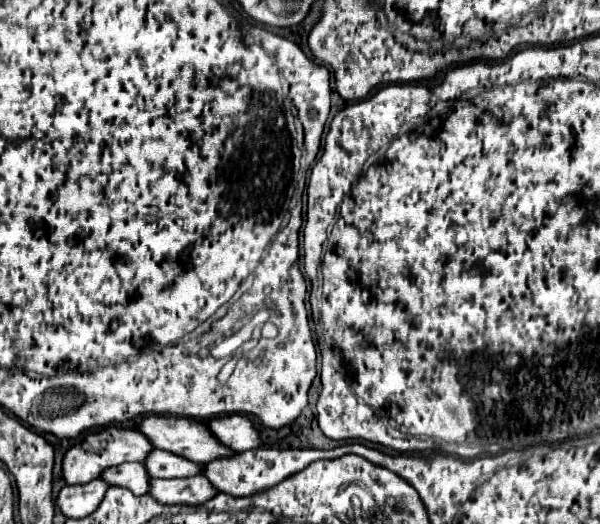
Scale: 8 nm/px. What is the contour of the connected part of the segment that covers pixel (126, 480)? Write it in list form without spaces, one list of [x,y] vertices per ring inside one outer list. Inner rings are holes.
[[[136,462],[108,468],[100,474],[100,480],[104,480],[110,486],[128,488],[136,496],[142,496],[144,492],[148,492],[148,474],[144,470],[144,464],[136,464]]]

